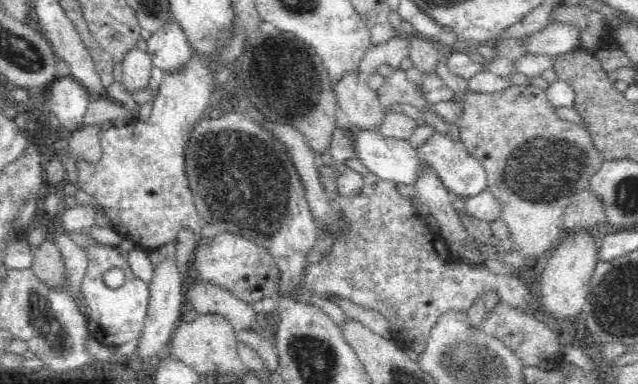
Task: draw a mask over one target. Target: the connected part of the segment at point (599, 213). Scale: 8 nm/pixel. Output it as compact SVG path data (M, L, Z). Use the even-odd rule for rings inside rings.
M587 186L586 191L578 192L571 196L571 200L561 218L561 230L563 235L571 230L581 228L592 229L596 224L603 224L605 207L603 201Z

